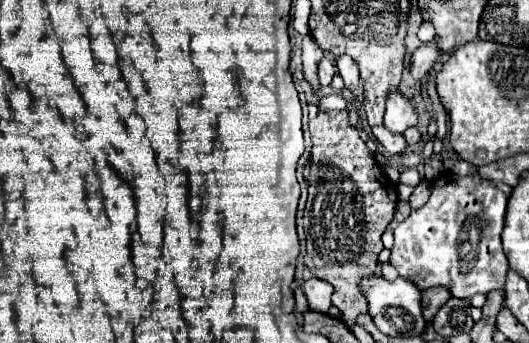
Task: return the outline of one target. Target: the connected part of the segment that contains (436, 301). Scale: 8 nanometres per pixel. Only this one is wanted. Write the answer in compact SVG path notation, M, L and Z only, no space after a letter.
M431 287L431 289L425 289L423 291L423 299L421 299L421 305L423 305L423 319L427 323L433 321L435 313L445 305L445 301L449 299L449 291L443 289L443 287Z

